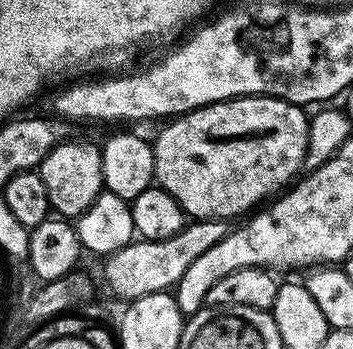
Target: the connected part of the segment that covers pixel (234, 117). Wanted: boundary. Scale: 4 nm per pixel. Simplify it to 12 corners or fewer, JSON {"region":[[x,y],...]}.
{"region":[[263,94],[180,114],[155,182],[235,220],[307,161],[309,114]]}

